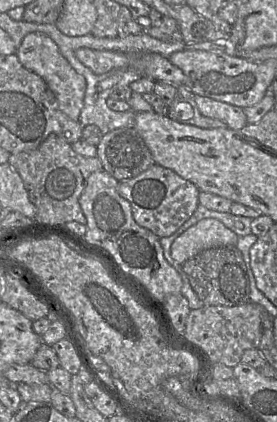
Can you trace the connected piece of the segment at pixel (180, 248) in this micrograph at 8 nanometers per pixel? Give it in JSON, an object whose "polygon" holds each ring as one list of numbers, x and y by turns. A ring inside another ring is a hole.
{"polygon":[[205,218,187,229,171,245,171,256,179,264,199,252,219,246,236,245,238,235,214,218]]}

